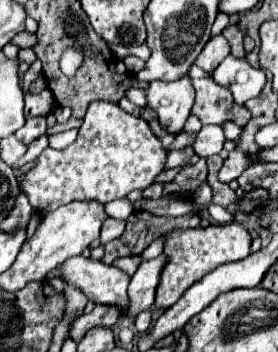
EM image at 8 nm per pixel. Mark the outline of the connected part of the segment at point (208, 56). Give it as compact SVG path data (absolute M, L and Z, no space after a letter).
M215 35L209 39L209 43L205 45L205 49L201 51L201 55L197 57L195 65L201 67L207 73L213 73L213 69L217 69L217 65L231 53L229 41L223 35Z

